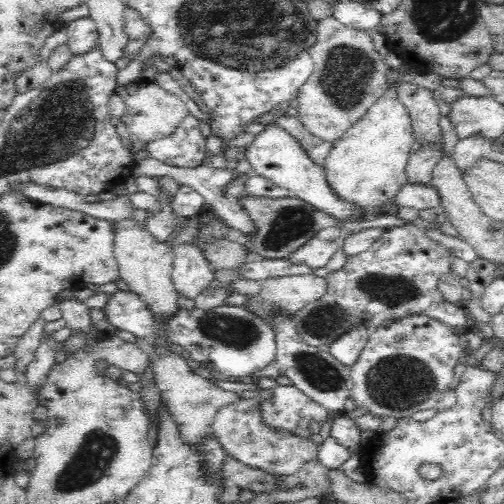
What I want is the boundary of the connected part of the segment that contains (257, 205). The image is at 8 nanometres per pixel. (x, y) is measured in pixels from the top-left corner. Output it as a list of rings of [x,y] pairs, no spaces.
[[[249,193],[238,196],[237,200],[234,198],[234,202],[246,213],[246,217],[252,225],[252,230],[246,232],[244,236],[246,242],[244,242],[243,248],[247,259],[285,259],[292,250],[313,238],[316,232],[339,225],[339,220],[332,214],[320,210],[296,196],[266,197]]]

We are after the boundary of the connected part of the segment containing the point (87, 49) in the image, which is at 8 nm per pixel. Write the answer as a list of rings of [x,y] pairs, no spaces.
[[[88,17],[78,18],[67,23],[67,47],[72,56],[86,56],[99,45],[97,24]]]

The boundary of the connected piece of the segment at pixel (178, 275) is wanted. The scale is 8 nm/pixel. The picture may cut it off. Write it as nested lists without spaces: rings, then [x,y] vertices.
[[[175,247],[176,259],[172,268],[172,280],[177,293],[194,302],[198,296],[206,294],[212,280],[213,269],[208,265],[201,251],[195,247]]]

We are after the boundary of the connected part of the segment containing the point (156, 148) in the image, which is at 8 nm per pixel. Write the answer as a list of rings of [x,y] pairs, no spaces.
[[[187,111],[174,134],[152,142],[147,150],[150,156],[160,162],[182,168],[196,168],[202,166],[209,156],[205,139],[200,132],[200,121]]]

